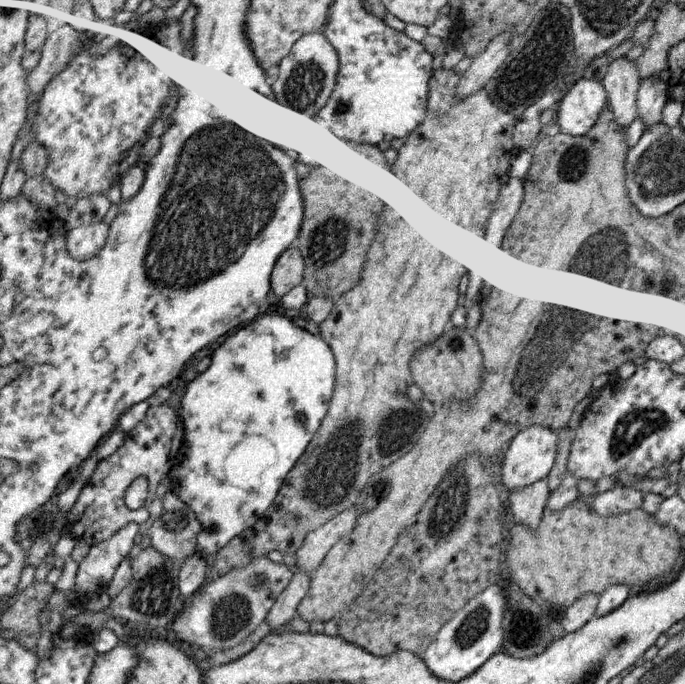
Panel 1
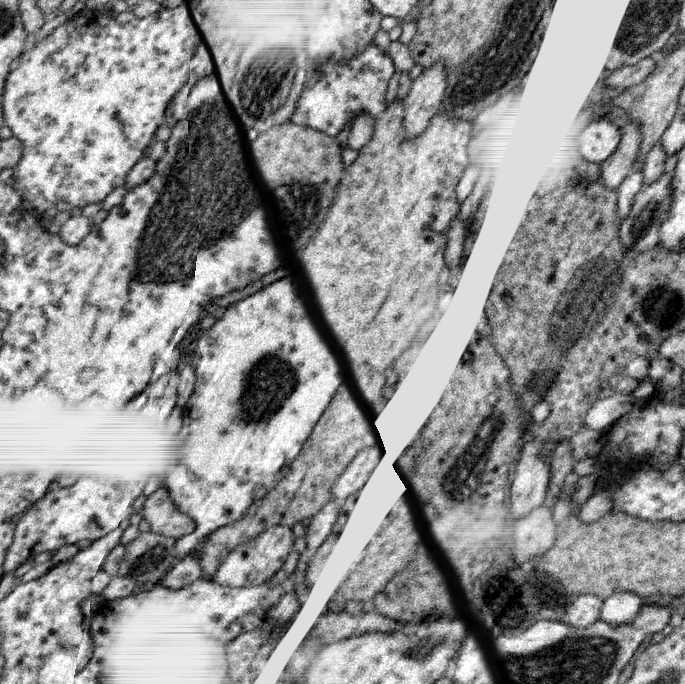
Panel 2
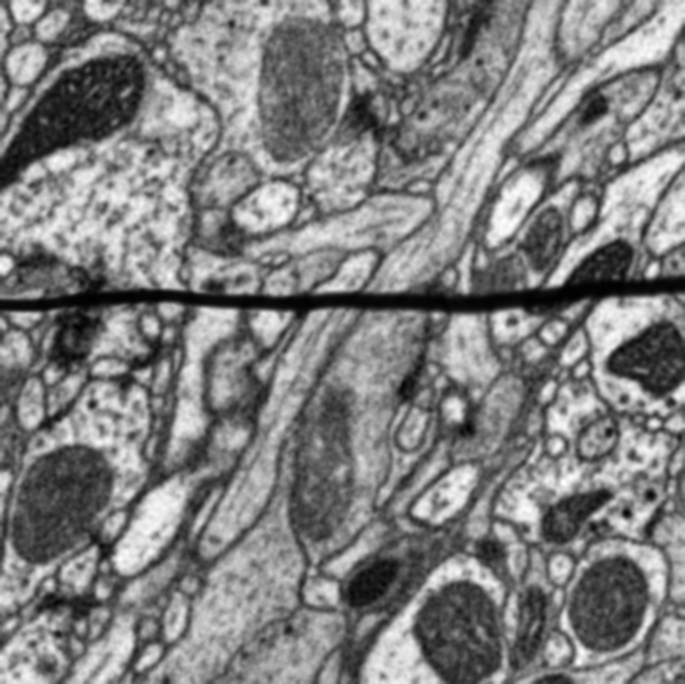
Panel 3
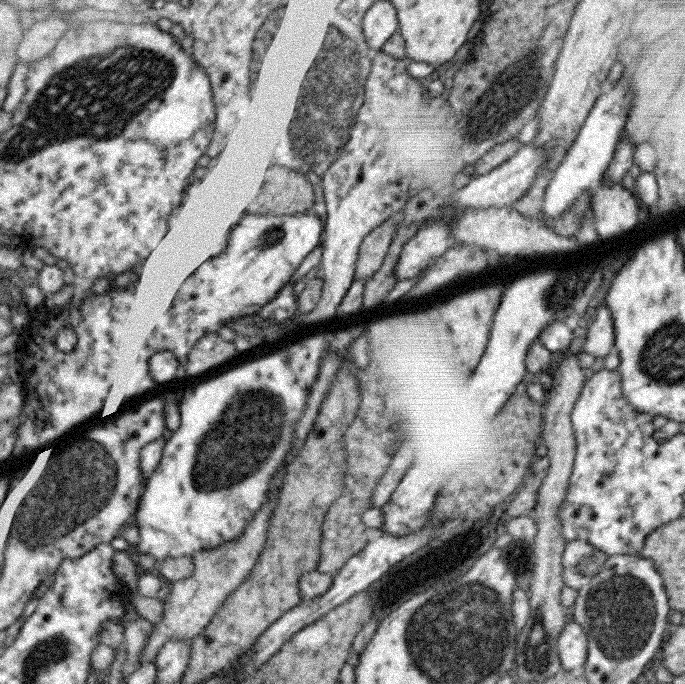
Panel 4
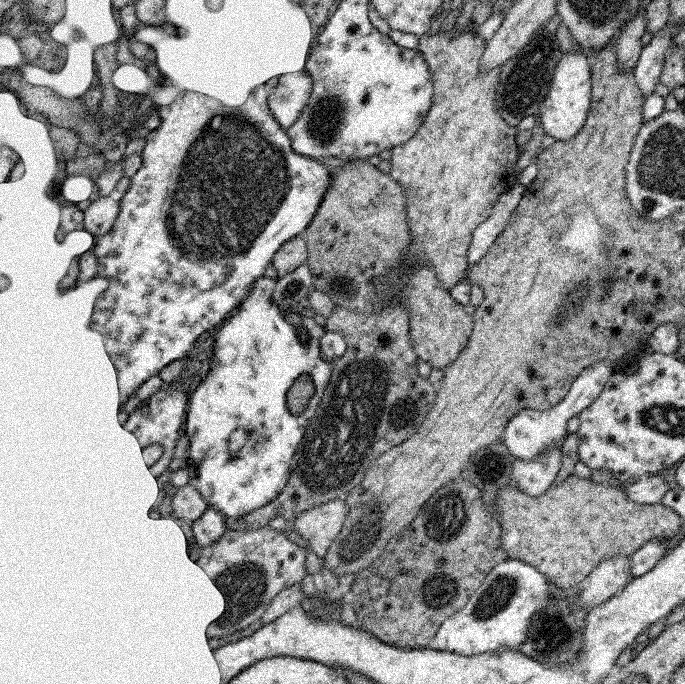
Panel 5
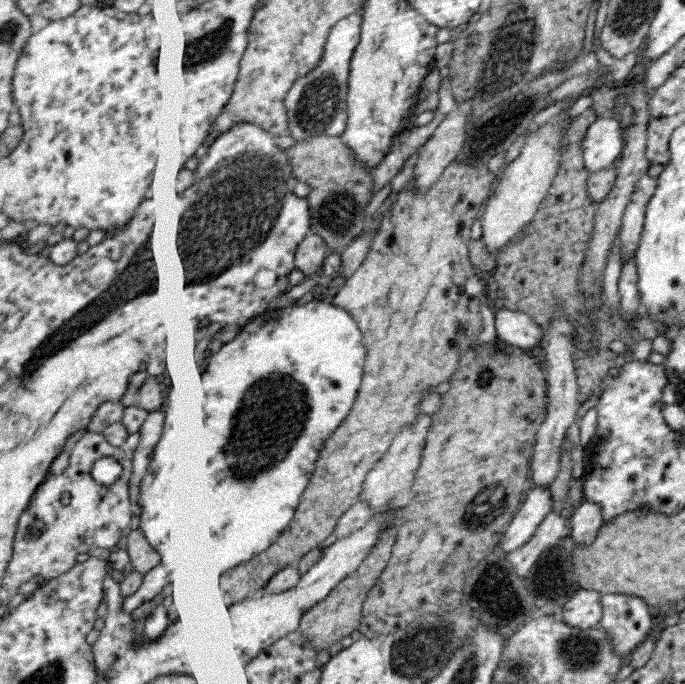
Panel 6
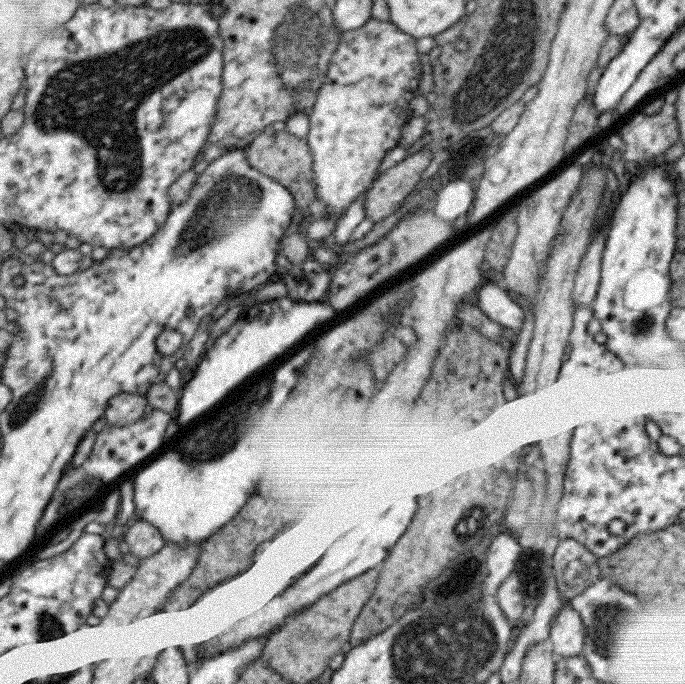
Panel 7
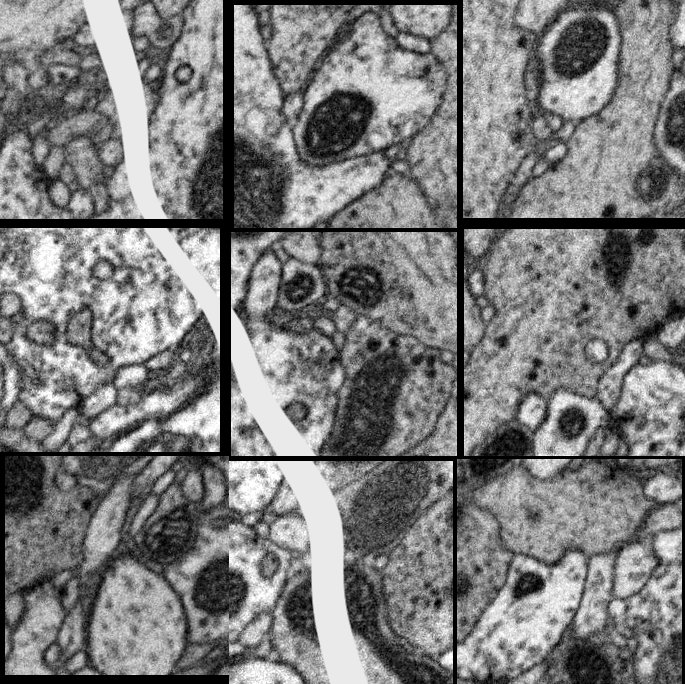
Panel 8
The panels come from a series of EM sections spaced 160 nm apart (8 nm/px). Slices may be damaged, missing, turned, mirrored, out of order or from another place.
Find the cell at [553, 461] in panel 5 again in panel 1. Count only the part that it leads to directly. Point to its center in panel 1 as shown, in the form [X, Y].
[529, 505]

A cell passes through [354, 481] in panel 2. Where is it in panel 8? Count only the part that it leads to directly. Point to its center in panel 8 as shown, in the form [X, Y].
[296, 535]

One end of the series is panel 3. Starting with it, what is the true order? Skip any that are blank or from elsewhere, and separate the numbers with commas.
3, 4, 7, 6, 2, 1, 5, 8

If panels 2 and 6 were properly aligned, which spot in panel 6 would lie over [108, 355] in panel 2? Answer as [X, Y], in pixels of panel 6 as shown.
[94, 358]

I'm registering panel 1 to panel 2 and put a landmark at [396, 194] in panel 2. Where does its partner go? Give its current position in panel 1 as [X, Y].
[427, 195]

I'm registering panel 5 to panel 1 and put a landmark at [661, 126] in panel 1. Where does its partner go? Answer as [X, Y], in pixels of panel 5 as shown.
[655, 139]

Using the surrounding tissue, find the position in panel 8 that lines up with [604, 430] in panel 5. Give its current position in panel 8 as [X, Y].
[616, 428]

